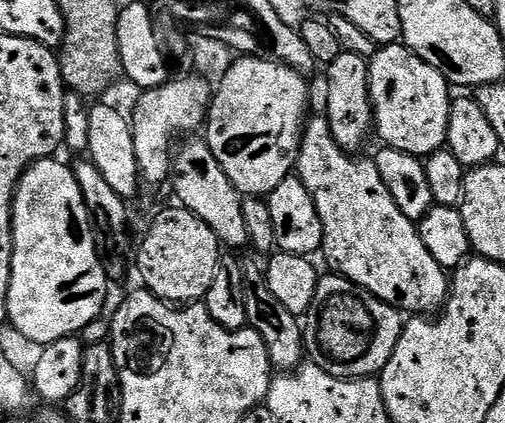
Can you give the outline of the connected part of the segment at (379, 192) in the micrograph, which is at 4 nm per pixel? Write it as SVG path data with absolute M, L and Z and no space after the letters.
M318 117L308 120L301 136L301 149L295 160L295 175L311 193L317 206L325 234L323 255L338 267L336 270L350 284L358 283L362 292L370 291L374 300L382 299L385 303L401 302L407 310L413 311L409 313L436 312L449 298L450 276L446 268L441 267L425 248L418 224L408 219L399 209L399 205L395 205L387 185L383 185L383 177L379 177L376 162L369 160L368 163L365 159L353 158L357 157L347 153L333 138L328 119Z

